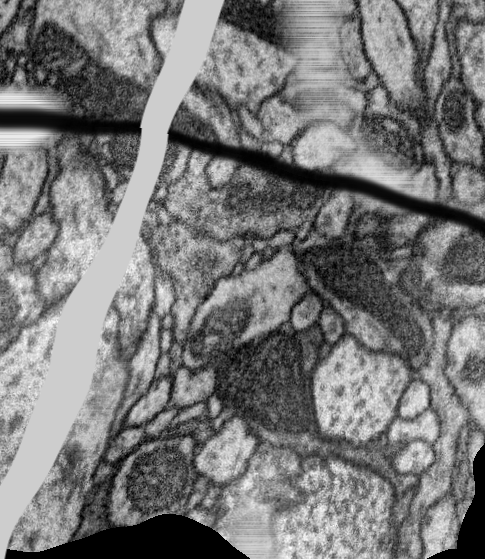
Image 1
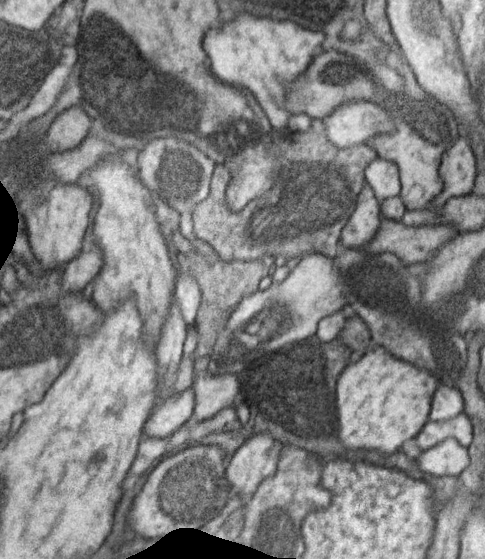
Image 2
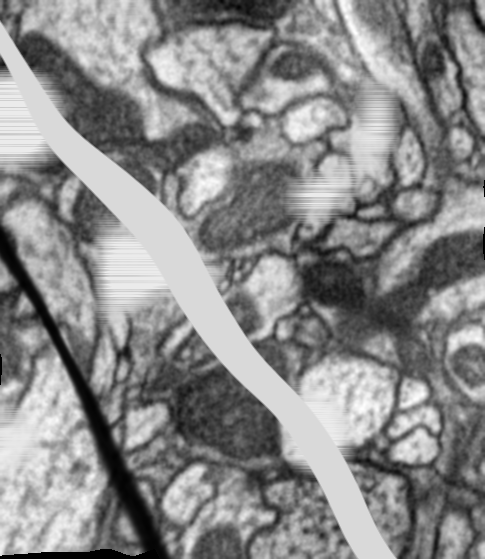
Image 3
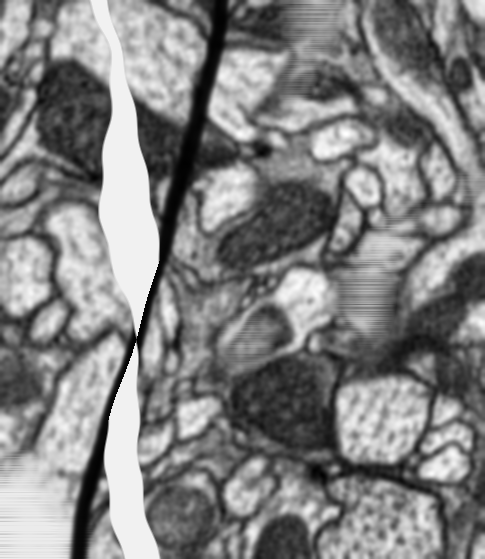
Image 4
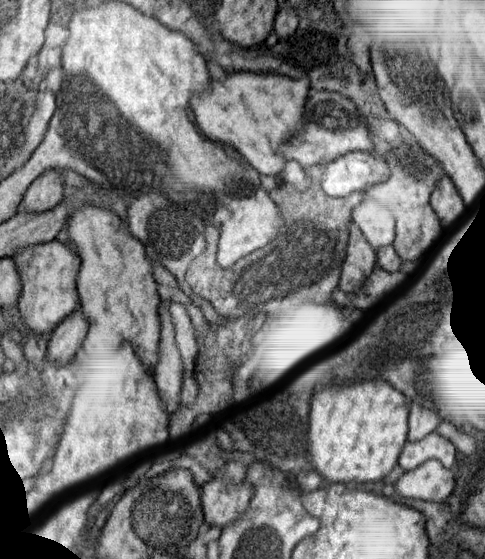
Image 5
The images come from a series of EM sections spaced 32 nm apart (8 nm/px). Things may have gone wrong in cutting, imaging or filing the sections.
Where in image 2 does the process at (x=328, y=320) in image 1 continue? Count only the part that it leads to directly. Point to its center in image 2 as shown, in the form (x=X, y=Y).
(x=356, y=336)

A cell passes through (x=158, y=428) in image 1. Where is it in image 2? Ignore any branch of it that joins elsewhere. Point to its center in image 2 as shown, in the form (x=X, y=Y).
(x=182, y=436)

